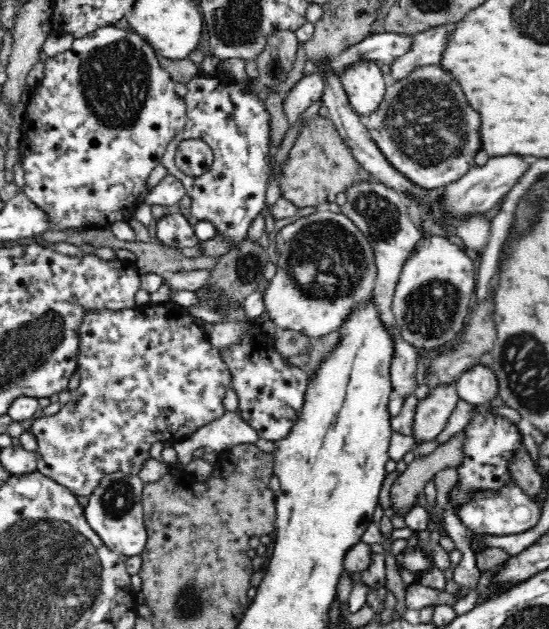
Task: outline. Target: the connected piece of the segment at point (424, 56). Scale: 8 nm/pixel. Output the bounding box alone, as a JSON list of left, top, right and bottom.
[390,24,451,81]

